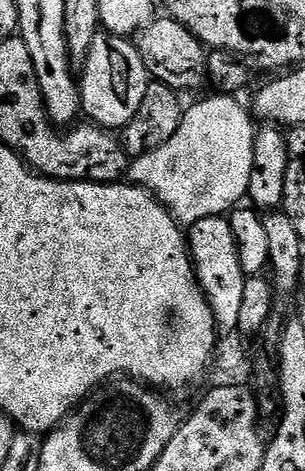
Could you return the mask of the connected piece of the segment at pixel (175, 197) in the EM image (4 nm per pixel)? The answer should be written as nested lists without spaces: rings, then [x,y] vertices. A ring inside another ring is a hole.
[[[219,95],[220,97],[208,97],[205,101],[200,101],[197,105],[188,105],[184,111],[184,118],[178,127],[178,131],[174,131],[174,135],[170,135],[170,139],[166,143],[162,143],[162,147],[158,147],[154,151],[144,153],[141,157],[135,158],[130,165],[130,181],[131,184],[140,186],[141,189],[147,189],[160,202],[168,208],[168,212],[181,226],[191,227],[194,223],[198,223],[200,219],[210,219],[211,217],[222,217],[231,214],[233,210],[241,204],[243,197],[249,196],[248,188],[252,182],[252,172],[254,171],[254,143],[256,142],[257,126],[252,125],[254,117],[251,112],[248,113],[235,100],[232,95]]]

